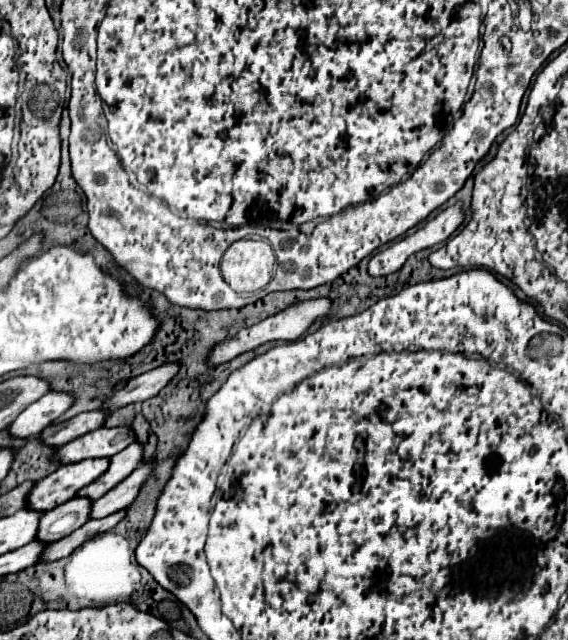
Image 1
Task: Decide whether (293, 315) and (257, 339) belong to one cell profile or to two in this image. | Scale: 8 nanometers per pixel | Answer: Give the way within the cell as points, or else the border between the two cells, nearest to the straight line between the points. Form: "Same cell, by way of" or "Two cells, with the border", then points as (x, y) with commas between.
Same cell, by way of (276, 333)

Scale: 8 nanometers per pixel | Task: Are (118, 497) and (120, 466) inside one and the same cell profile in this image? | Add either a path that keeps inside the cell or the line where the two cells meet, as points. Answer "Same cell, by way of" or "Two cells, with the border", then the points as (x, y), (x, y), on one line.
Two cells, with the border (93, 501), (97, 501), (101, 496), (107, 494), (109, 490), (115, 488), (119, 482), (127, 478), (142, 463)

